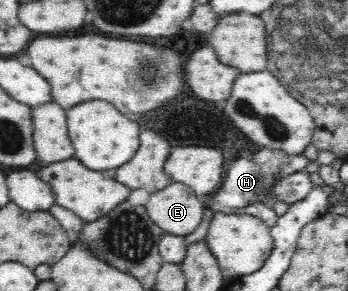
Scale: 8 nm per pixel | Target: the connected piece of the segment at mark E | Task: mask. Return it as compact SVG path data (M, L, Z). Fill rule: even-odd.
M177 182L152 194L145 209L164 233L177 237L193 233L205 217L200 199L188 187Z

